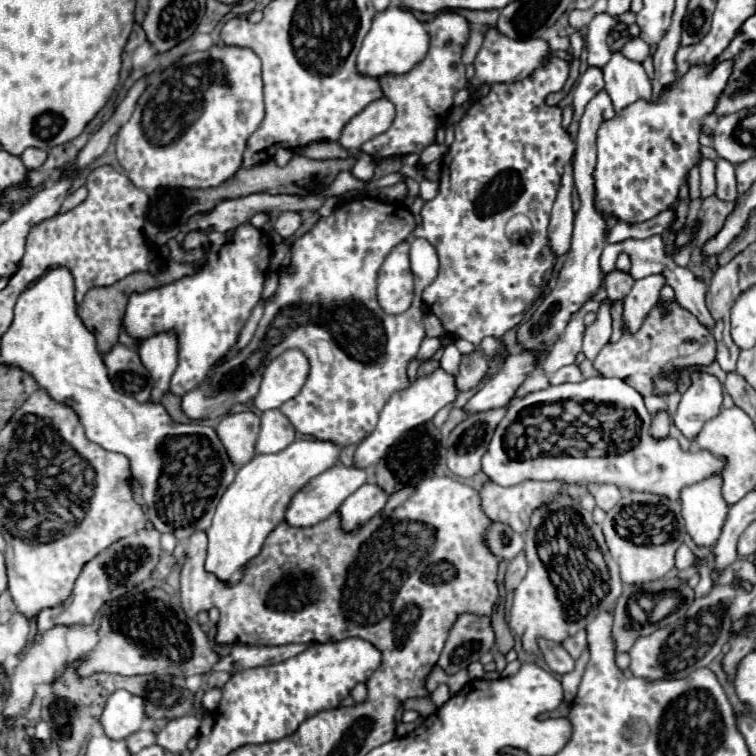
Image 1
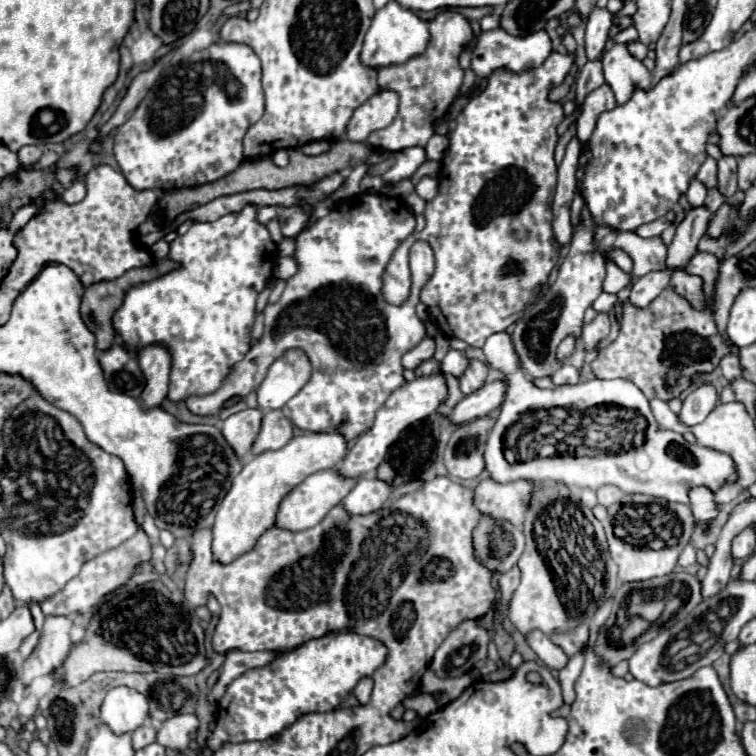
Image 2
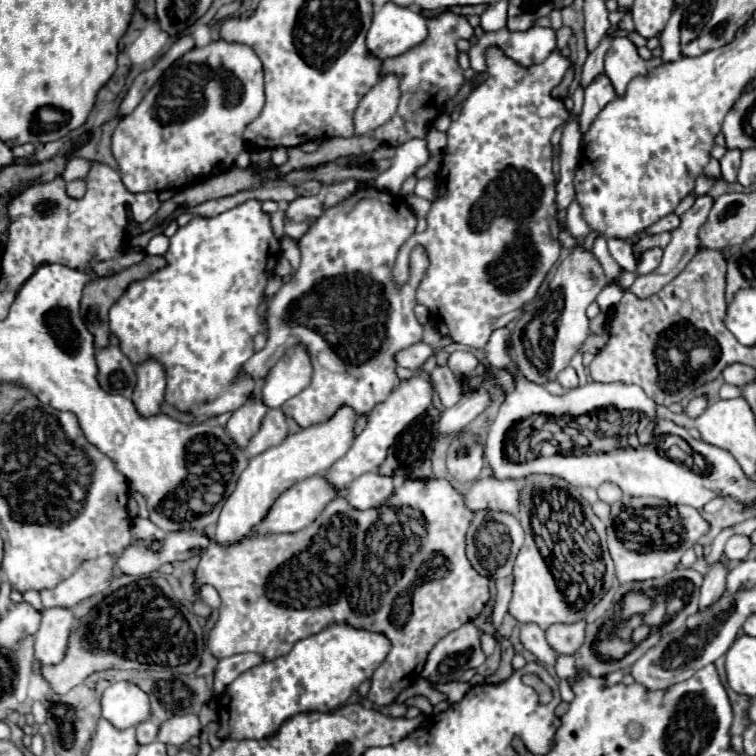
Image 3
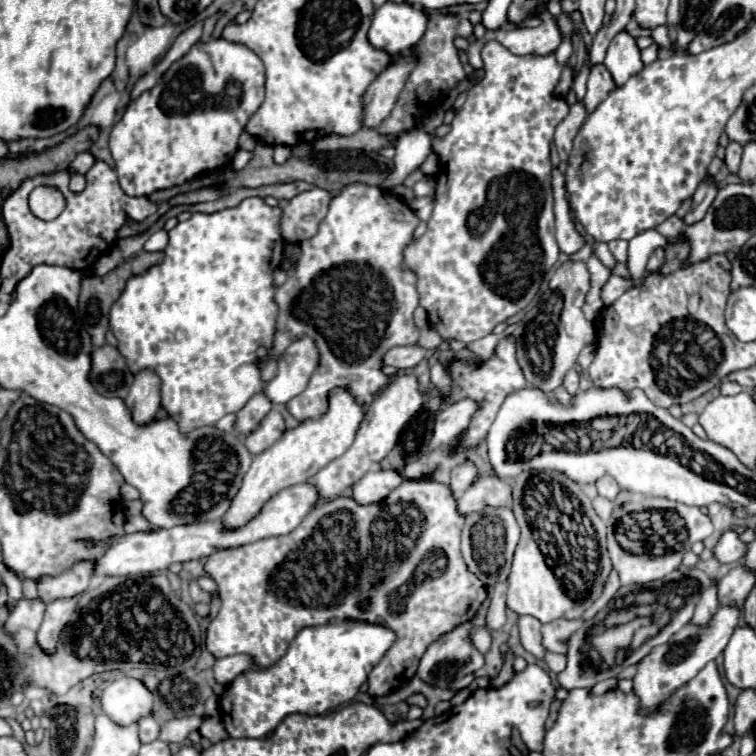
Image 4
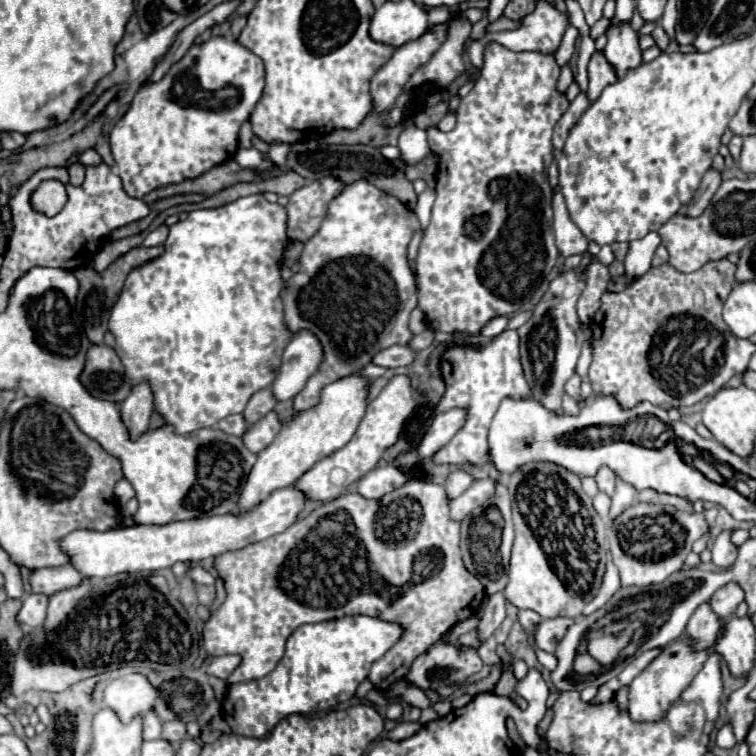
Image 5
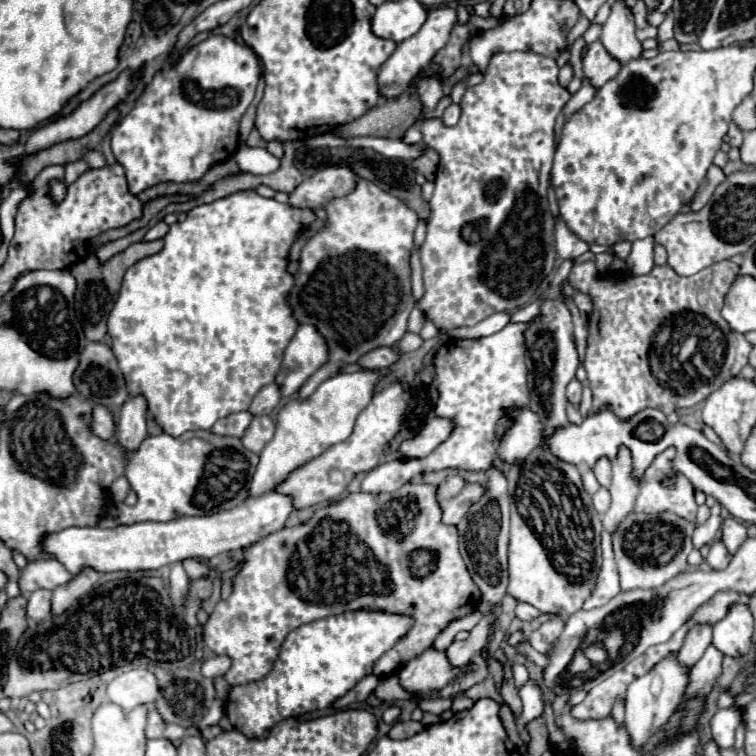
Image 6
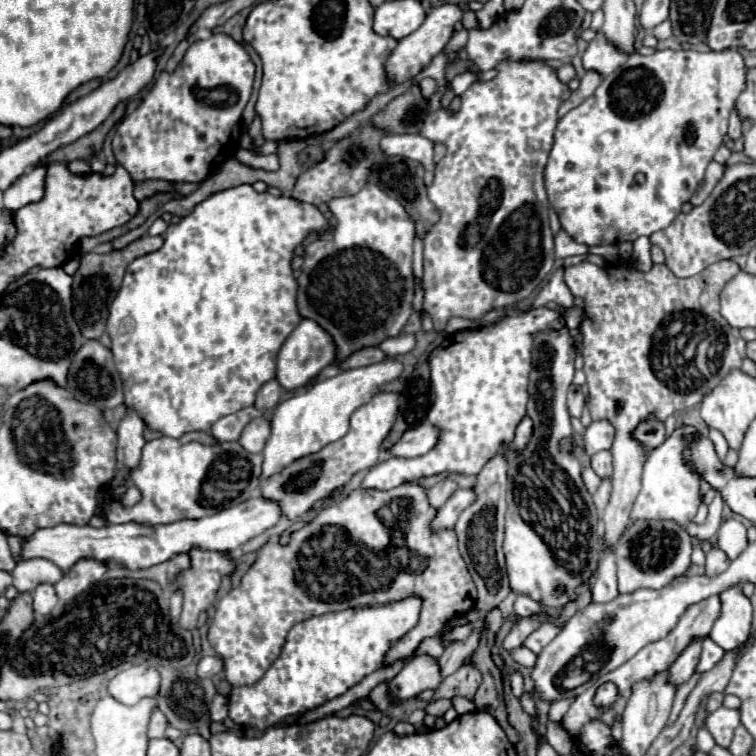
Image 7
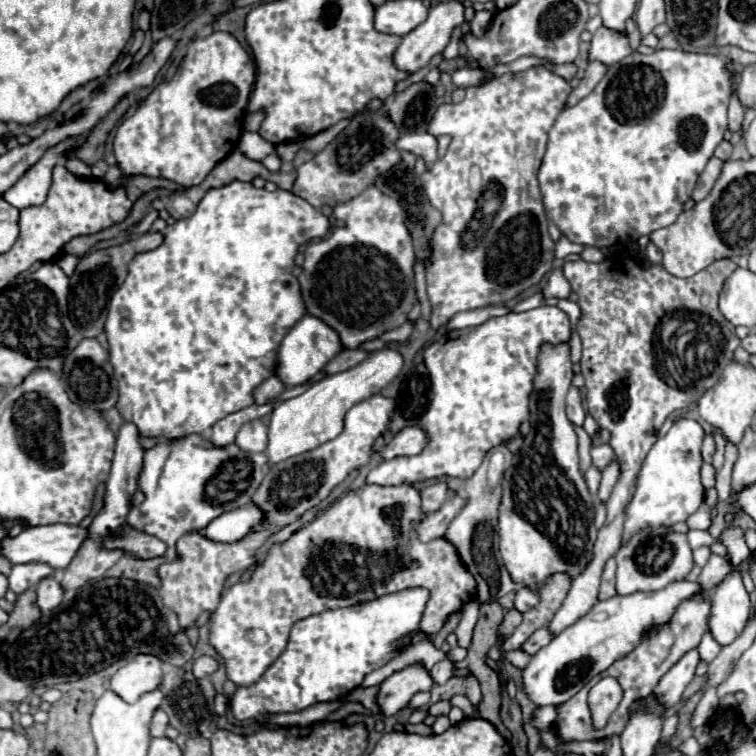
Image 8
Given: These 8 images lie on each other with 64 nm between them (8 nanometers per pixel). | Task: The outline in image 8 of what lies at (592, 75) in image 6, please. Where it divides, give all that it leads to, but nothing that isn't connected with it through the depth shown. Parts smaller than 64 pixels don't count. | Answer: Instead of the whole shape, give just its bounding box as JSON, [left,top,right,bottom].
[590,26,632,66]

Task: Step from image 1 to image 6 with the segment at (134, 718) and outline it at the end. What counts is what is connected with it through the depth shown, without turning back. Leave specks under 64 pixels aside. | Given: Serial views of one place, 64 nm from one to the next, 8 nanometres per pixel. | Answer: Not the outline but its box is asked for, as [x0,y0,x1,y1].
[108,668,160,712]

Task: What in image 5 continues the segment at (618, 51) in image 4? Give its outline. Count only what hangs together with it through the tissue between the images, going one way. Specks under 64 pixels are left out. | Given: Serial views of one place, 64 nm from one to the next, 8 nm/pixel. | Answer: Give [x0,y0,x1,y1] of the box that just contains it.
[604,22,642,78]

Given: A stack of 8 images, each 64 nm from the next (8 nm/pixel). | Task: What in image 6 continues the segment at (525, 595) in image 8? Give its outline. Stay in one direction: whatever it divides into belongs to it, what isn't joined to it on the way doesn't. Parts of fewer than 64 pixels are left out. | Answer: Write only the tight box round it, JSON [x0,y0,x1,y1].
[516,602,540,622]

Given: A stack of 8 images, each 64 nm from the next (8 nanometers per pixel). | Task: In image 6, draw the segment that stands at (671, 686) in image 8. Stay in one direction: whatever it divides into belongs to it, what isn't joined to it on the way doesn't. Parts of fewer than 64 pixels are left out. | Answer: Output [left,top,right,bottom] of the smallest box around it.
[678,626,712,668]

